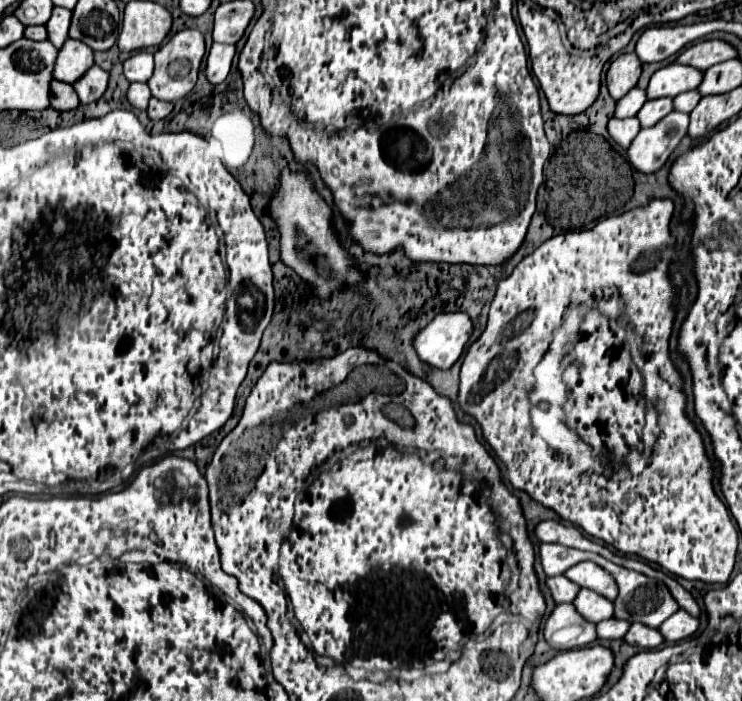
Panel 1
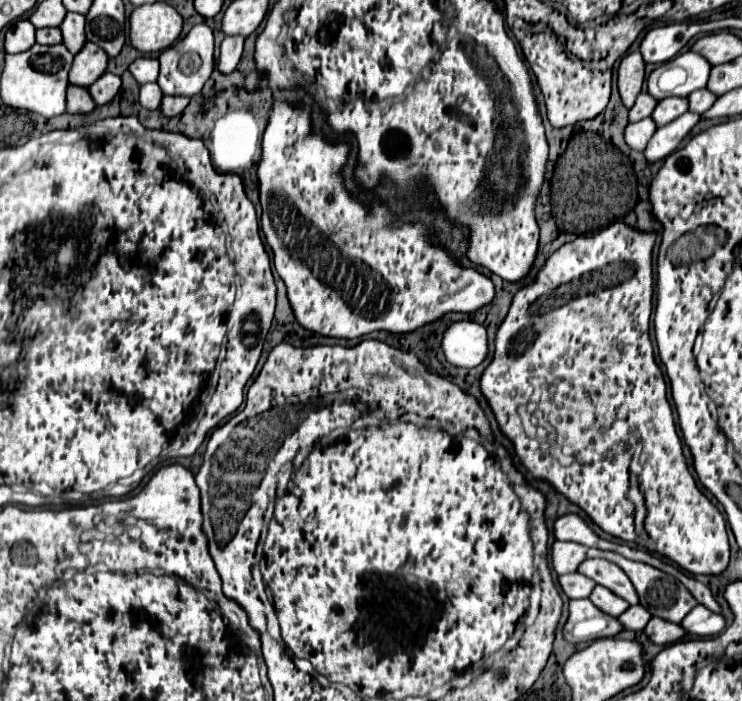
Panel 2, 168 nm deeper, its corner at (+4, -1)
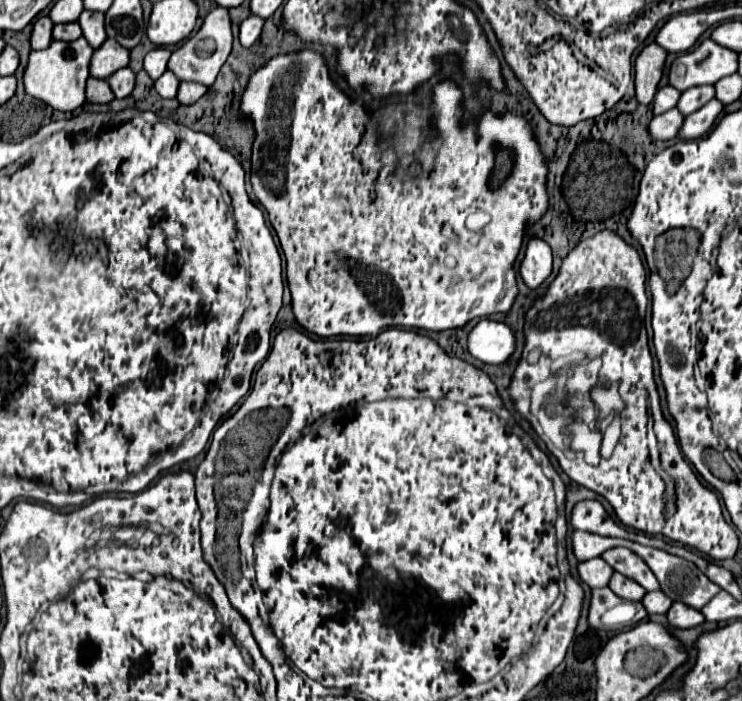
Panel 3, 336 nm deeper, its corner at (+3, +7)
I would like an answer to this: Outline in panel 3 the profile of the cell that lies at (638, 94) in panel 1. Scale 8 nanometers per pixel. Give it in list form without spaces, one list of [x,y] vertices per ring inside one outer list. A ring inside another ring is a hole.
[[[671,85],[657,89],[657,93],[655,93],[655,97],[653,97],[653,103],[651,103],[653,113],[663,113],[663,111],[673,109],[675,103],[677,103],[677,97],[679,97],[679,95],[681,95],[681,91],[673,89]]]

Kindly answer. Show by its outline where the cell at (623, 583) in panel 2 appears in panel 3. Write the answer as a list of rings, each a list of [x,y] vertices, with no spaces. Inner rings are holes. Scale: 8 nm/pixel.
[[[615,547],[615,549],[607,549],[601,559],[613,567],[613,571],[631,577],[635,583],[639,583],[645,591],[657,591],[657,579],[653,577],[653,573],[649,573],[649,567],[629,549],[623,547]]]

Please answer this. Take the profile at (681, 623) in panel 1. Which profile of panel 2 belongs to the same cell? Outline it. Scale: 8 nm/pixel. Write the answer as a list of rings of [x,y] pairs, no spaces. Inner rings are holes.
[[[698,605],[694,607],[684,621],[680,623],[690,635],[700,635],[700,637],[714,637],[724,631],[726,619],[720,613],[712,613],[708,607]]]

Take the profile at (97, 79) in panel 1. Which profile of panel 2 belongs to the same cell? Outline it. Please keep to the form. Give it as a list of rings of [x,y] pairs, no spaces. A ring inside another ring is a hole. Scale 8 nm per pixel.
[[[104,73],[104,75],[102,75],[96,83],[92,83],[88,89],[90,89],[90,93],[92,93],[92,97],[94,97],[94,101],[96,101],[98,105],[106,105],[106,103],[110,103],[110,101],[116,97],[120,85],[122,85],[122,79],[120,79],[118,75],[114,75],[114,73]]]

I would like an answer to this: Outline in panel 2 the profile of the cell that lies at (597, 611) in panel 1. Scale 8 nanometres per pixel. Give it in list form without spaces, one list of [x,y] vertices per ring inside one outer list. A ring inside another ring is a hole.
[[[596,585],[590,599],[596,607],[600,607],[604,613],[614,615],[614,617],[618,617],[620,613],[624,613],[624,609],[628,609],[628,601],[624,601],[622,597],[616,597],[616,593],[612,593],[610,589],[602,585]]]

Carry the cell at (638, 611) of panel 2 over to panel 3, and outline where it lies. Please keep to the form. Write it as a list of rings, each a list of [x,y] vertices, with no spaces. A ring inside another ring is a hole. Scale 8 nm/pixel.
[[[653,591],[653,593],[647,593],[647,595],[641,599],[641,603],[643,603],[643,607],[645,607],[645,611],[647,611],[649,615],[653,615],[653,613],[661,613],[661,615],[663,615],[663,613],[669,609],[671,599],[665,597],[661,591]]]

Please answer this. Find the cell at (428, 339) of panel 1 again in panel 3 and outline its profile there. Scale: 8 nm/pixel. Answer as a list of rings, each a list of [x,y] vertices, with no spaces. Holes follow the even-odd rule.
[[[481,319],[467,335],[467,351],[489,365],[505,363],[515,351],[513,331],[505,323]]]

